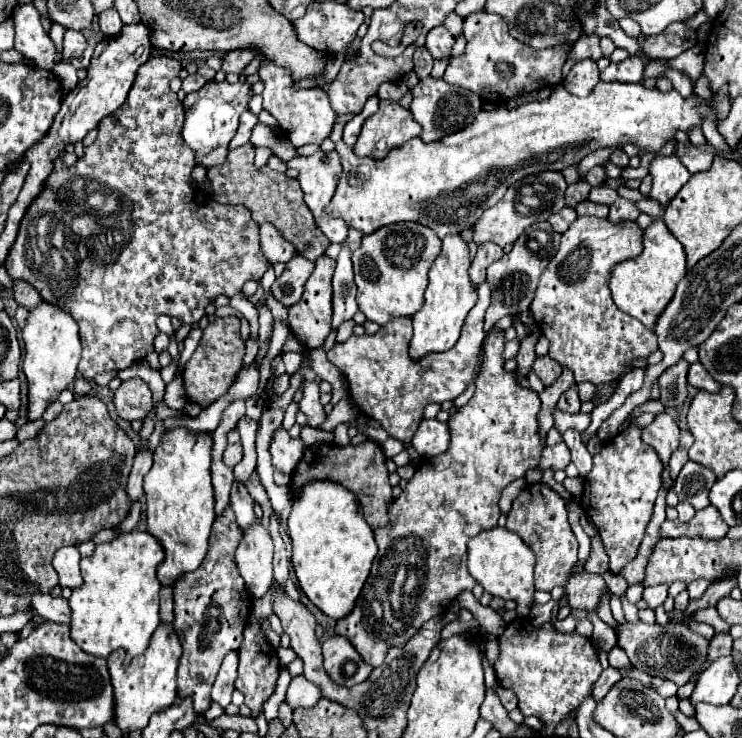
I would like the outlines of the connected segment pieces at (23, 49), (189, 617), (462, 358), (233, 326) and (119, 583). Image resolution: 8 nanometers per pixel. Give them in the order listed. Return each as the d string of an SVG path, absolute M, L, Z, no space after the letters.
M20 4L14 10L16 38L14 50L40 68L52 70L56 64L56 46L40 24L40 14L32 4Z
M228 506L222 518L212 526L210 550L202 566L182 576L174 586L174 630L182 644L182 656L178 664L178 696L192 698L194 712L202 716L210 704L210 690L220 670L224 656L238 650L242 644L242 632L250 616L250 596L244 580L238 574L234 552L242 538L242 530L236 524L236 516Z
M484 282L478 288L478 302L470 310L460 340L448 352L428 354L420 362L414 362L408 356L408 344L412 340L412 320L398 318L382 326L376 334L368 336L350 336L344 344L336 344L328 350L328 360L346 376L348 390L354 404L372 420L388 432L390 438L408 444L414 436L414 430L422 422L424 408L432 402L442 404L444 400L454 400L462 394L476 370L478 350L484 338L484 312L490 304L490 286Z
M236 316L214 318L204 330L196 352L192 354L192 358L186 362L182 370L186 398L190 402L200 404L202 408L216 402L232 386L236 374L242 368L242 358L244 358L244 342L240 340L240 320Z
M126 532L108 544L98 544L94 554L80 560L82 568L82 586L72 590L68 604L72 608L72 622L70 622L70 636L72 640L88 654L106 658L110 652L124 648L130 656L138 656L148 648L152 632L158 628L158 592L160 582L156 576L158 564L164 560L164 550L160 542L148 532Z

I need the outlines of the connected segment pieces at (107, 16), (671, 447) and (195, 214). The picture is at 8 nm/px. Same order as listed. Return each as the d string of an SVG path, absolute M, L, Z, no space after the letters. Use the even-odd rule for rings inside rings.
M114 8L104 10L102 14L98 14L98 24L100 24L100 30L102 30L104 36L116 36L122 30L122 26L124 26Z
M666 412L658 414L656 420L642 430L642 442L652 446L658 452L664 466L668 466L670 454L678 448L678 436L680 436L680 430L674 418L668 416Z
M152 56L140 70L138 70L138 76L134 78L134 84L128 92L128 98L126 102L122 104L122 108L118 108L118 114L110 114L106 116L102 122L100 122L100 132L98 132L98 138L94 140L92 146L86 148L84 156L76 162L74 166L74 172L72 168L64 166L62 160L56 160L54 162L54 170L52 174L48 176L46 180L46 186L42 190L42 194L30 204L30 208L26 210L22 222L20 222L20 232L16 236L16 242L10 250L10 256L6 258L4 266L6 266L6 272L8 276L16 282L16 280L24 280L28 284L32 284L44 302L50 302L54 306L62 306L62 310L70 312L70 316L74 316L74 320L78 322L78 334L80 334L80 344L82 344L82 358L80 358L80 364L78 364L78 372L86 378L86 380L92 380L96 374L102 374L102 372L110 372L110 370L124 370L128 368L132 362L136 360L142 360L146 358L148 352L152 352L152 342L158 334L158 328L156 328L156 318L160 314L168 314L168 316L176 316L178 320L186 322L186 324L196 324L202 316L204 316L204 310L206 306L216 300L216 296L224 294L228 298L236 296L236 294L242 294L242 286L244 282L248 280L260 280L262 274L270 268L268 260L264 258L262 250L260 250L260 236L258 236L258 222L252 220L250 212L242 205L224 205L218 204L210 197L206 197L199 200L196 197L196 190L192 188L190 184L190 172L192 168L196 166L196 160L194 160L194 152L182 142L182 136L180 136L180 130L182 130L182 102L178 100L178 96L170 90L170 80L174 76L178 76L178 72L182 70L180 62L174 60L174 58L168 58L168 56ZM94 188L108 188L102 200L102 204L98 204L96 210L94 204L92 204L92 192L96 192ZM116 198L122 198L122 202L116 202L116 210L122 210L126 208L128 210L128 220L124 220L124 228L120 228L122 224L120 222L114 222L114 218L110 218L112 214L116 214L116 210L112 210L114 206L114 200Z

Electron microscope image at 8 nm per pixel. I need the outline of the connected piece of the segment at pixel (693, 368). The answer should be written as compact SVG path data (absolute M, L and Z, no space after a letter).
M700 362L696 364L690 364L690 370L688 370L688 384L698 388L698 390L706 390L706 392L718 392L722 386L712 378L708 376L708 372L704 370L704 366Z

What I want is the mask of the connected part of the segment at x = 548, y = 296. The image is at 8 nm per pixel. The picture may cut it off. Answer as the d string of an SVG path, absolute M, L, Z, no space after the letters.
M582 216L562 234L558 254L550 260L550 264L540 276L530 310L542 334L550 340L550 358L570 368L578 384L580 382L592 382L592 384L614 382L624 376L624 372L628 370L634 358L648 358L654 350L658 350L654 332L648 330L638 320L634 320L632 316L626 316L622 310L618 310L608 290L608 280L614 266L628 258L638 256L640 252L642 252L642 230L638 228L636 222L614 224L608 218Z

